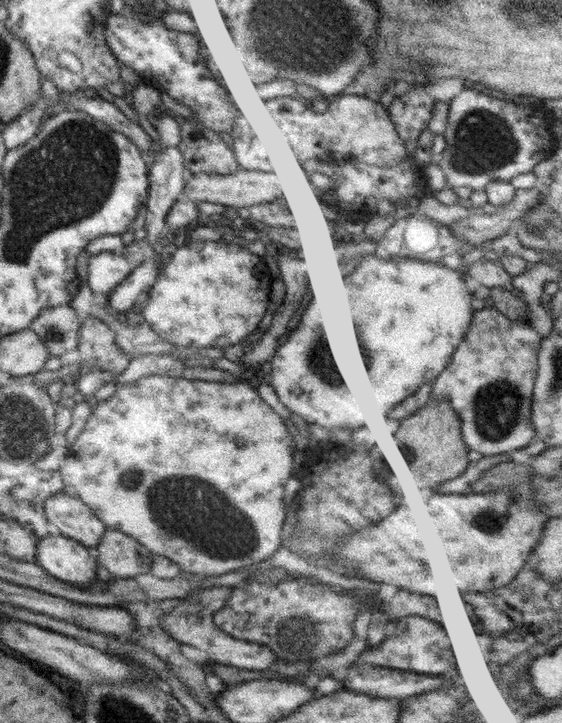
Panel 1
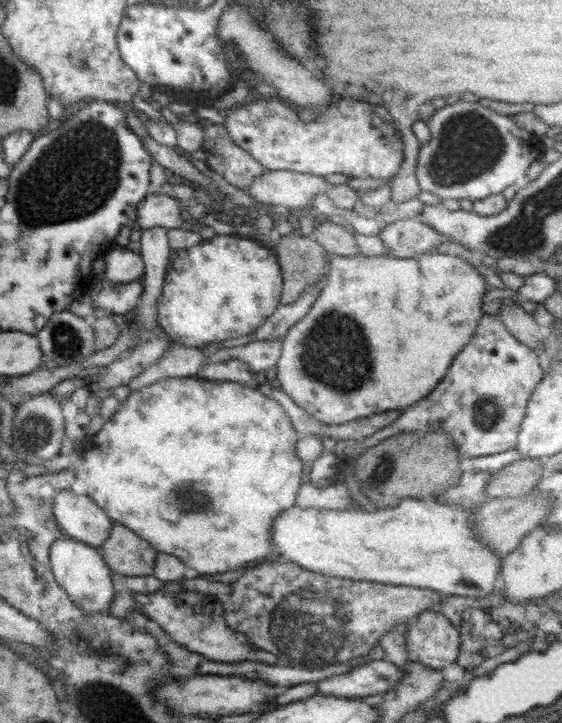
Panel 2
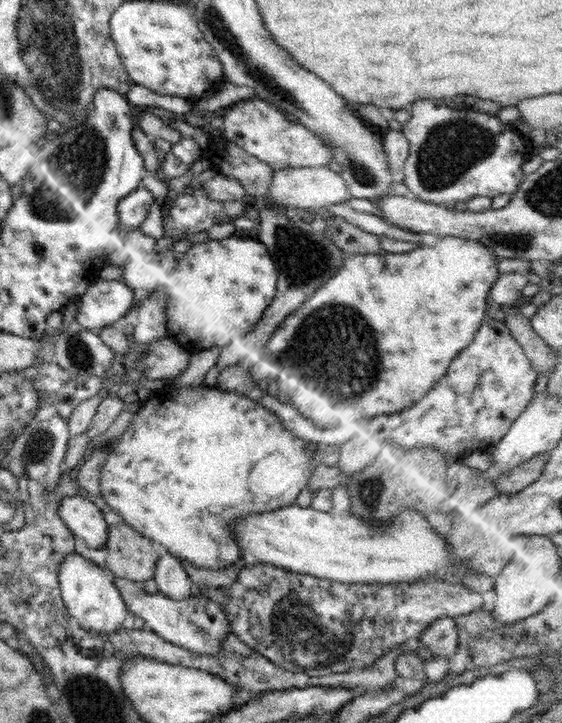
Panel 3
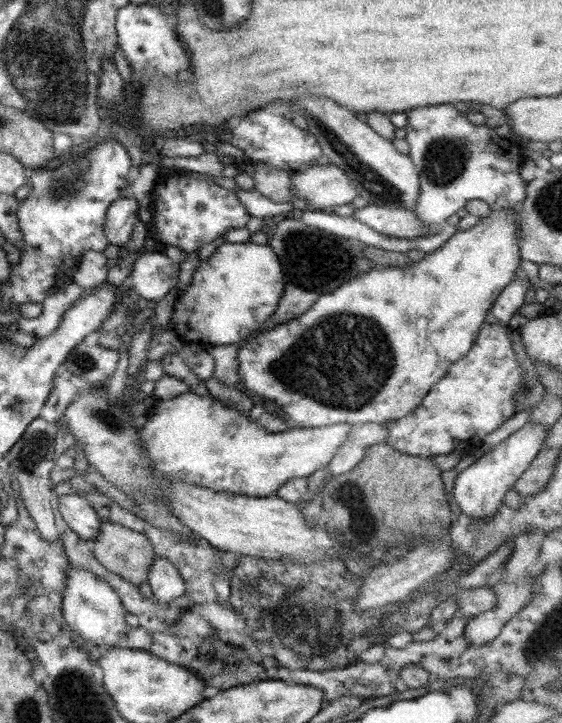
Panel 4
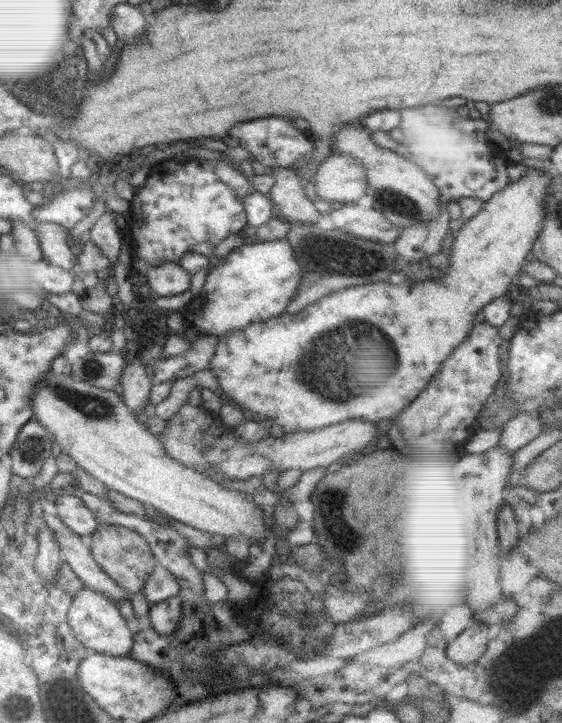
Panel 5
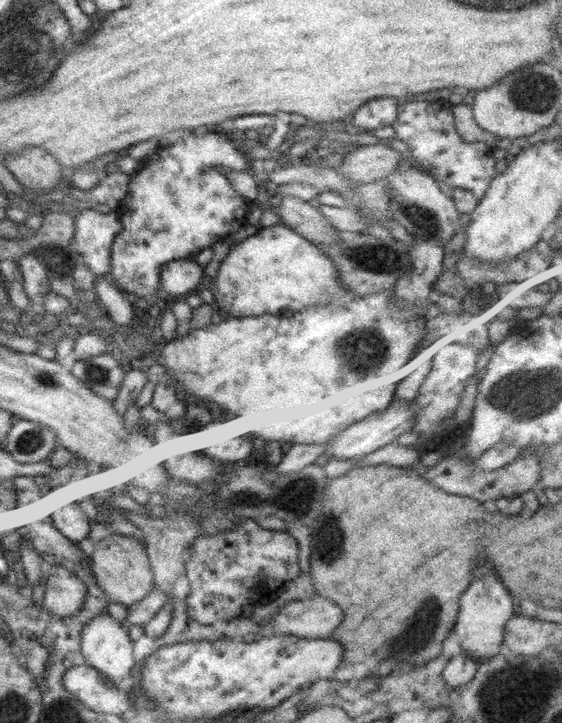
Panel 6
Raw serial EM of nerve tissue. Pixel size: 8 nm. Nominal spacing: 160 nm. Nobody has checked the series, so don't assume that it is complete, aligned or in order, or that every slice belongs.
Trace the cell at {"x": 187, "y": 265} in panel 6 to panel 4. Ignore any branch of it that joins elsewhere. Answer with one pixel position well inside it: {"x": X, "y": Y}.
{"x": 153, "y": 277}

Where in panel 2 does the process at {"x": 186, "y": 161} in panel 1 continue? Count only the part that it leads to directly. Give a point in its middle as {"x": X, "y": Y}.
{"x": 228, "y": 161}

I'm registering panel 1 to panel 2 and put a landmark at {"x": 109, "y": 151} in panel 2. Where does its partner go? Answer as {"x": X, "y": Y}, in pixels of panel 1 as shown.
{"x": 101, "y": 155}

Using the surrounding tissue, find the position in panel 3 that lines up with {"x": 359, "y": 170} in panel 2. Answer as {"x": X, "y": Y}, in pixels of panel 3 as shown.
{"x": 355, "y": 166}

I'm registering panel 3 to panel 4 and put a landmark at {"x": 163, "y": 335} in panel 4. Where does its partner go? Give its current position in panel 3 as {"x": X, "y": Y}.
{"x": 167, "y": 339}

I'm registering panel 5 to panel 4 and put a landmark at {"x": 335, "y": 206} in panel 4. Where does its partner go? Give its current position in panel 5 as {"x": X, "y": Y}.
{"x": 335, "y": 206}

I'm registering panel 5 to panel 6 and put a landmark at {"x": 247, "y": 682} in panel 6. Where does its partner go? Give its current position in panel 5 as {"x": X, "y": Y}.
{"x": 243, "y": 673}

